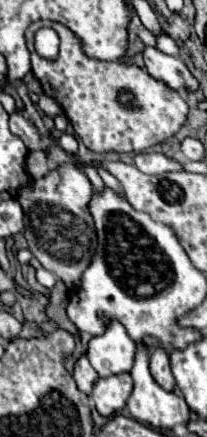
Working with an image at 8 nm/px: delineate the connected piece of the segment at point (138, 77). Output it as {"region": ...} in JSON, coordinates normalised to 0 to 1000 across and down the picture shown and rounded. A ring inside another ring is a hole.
{"region":[[[184,46],[135,59],[126,92],[155,124],[164,174],[203,183],[213,211],[300,243],[357,288],[357,302],[444,348],[686,348],[812,320],[889,284],[908,238],[879,211],[812,201],[812,192],[773,192],[773,183],[715,174],[715,165],[657,146],[609,146],[589,137],[473,142],[425,133],[396,124],[386,96],[319,59],[242,46]],[[184,64],[251,64],[280,73],[290,119],[271,137],[227,140],[164,114],[164,78]],[[589,201],[647,211],[676,252],[628,252],[560,233]]]}

